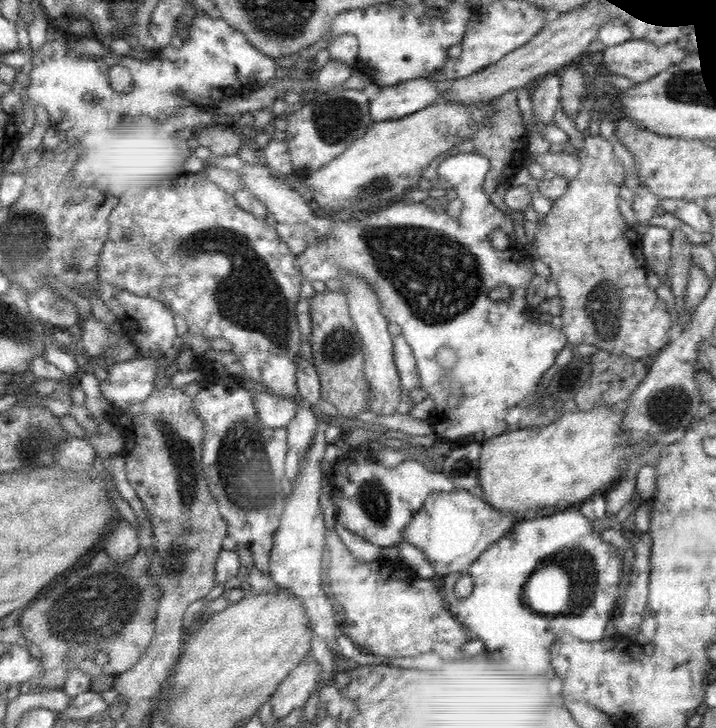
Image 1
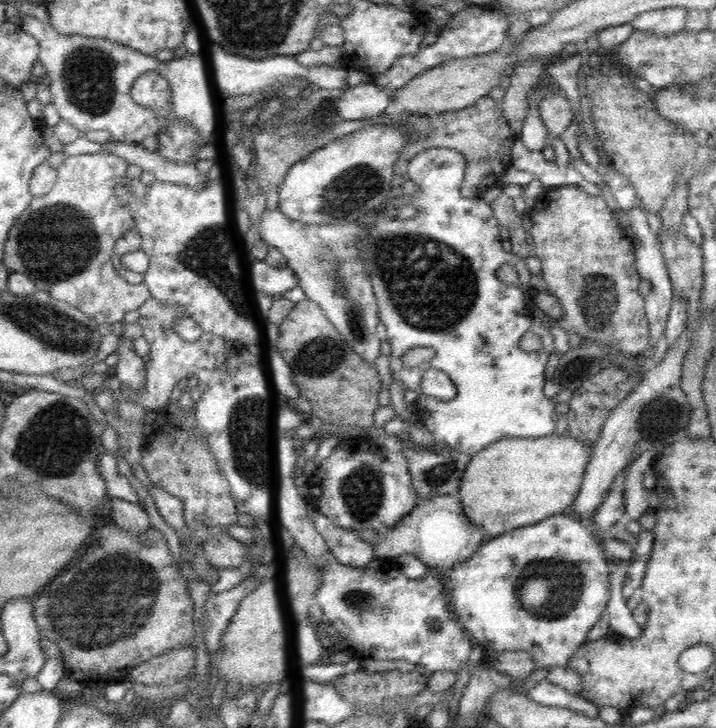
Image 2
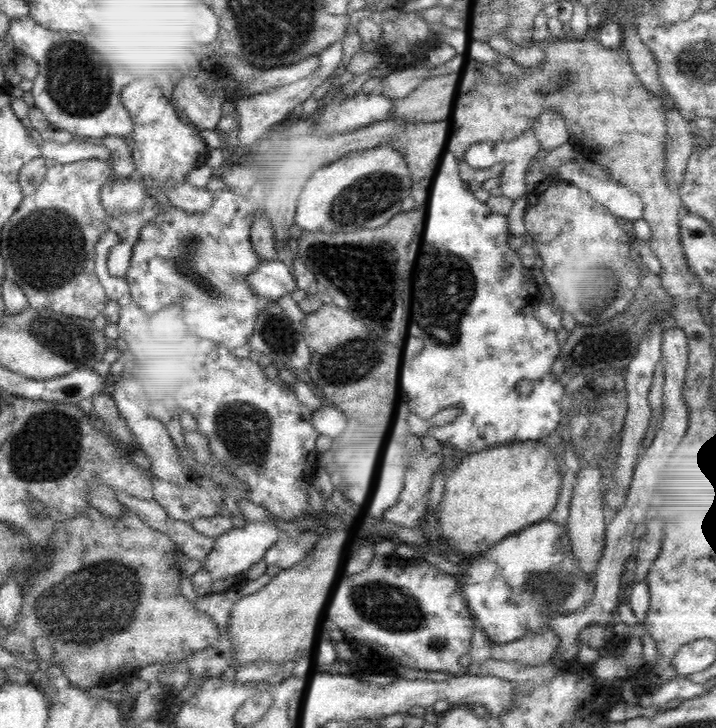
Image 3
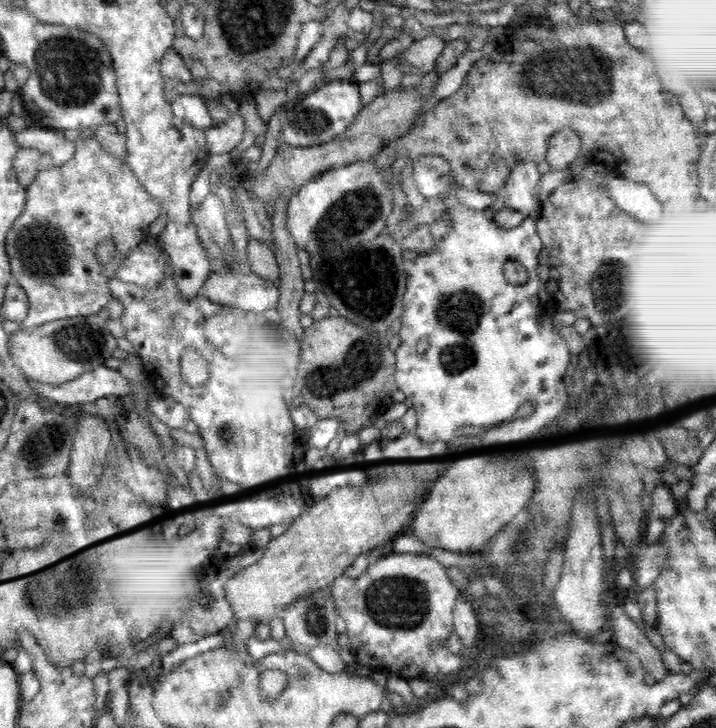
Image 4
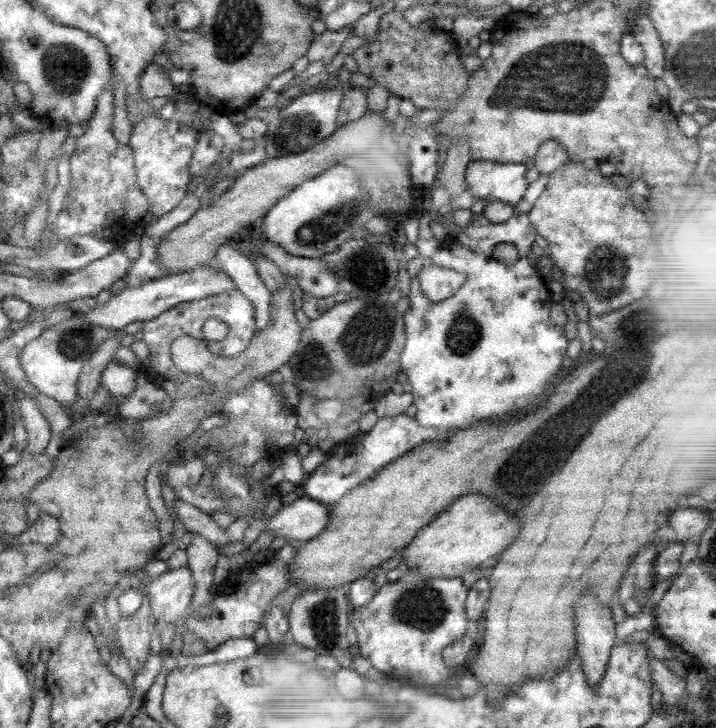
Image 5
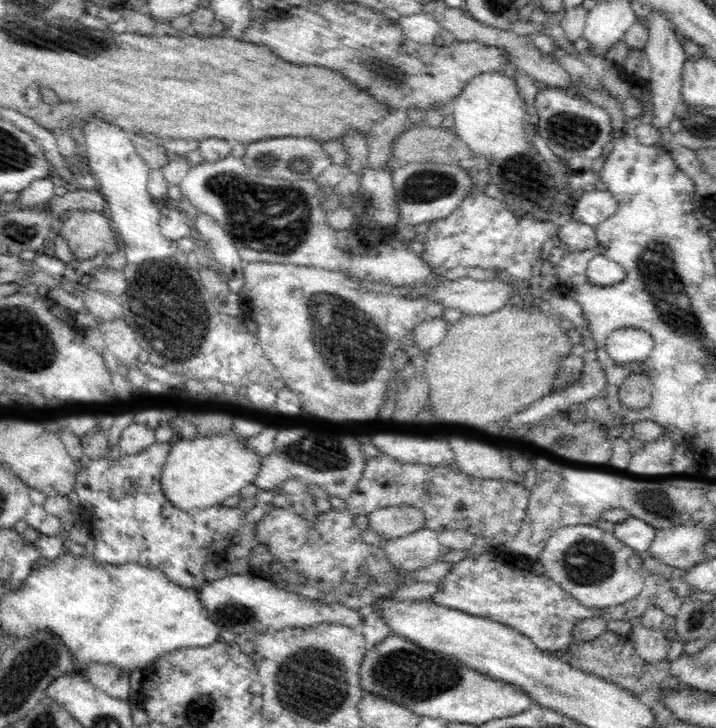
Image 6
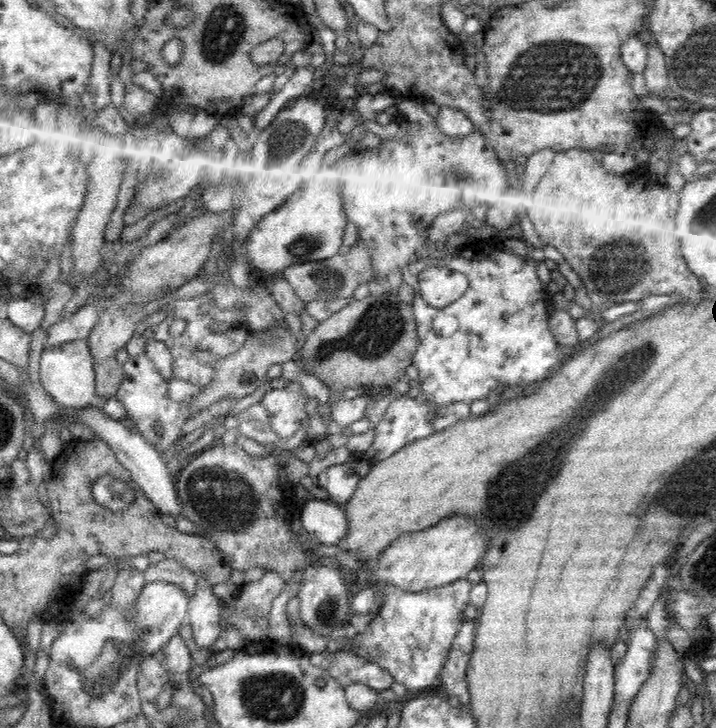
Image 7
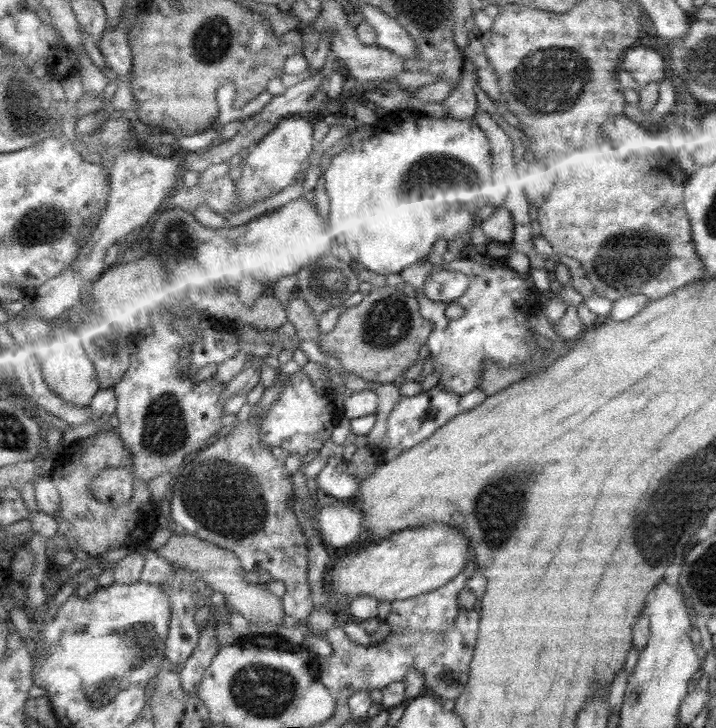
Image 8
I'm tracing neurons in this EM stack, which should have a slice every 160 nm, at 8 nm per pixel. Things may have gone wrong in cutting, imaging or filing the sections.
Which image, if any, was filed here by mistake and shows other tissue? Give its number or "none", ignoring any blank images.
6

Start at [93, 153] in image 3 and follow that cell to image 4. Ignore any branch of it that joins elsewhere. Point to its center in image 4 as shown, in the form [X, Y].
[43, 139]

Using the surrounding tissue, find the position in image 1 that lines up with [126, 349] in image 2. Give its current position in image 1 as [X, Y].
[101, 352]

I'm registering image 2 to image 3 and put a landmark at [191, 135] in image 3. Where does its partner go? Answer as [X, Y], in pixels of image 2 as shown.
[205, 130]

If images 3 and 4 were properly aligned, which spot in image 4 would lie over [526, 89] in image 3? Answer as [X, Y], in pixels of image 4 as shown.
[543, 90]

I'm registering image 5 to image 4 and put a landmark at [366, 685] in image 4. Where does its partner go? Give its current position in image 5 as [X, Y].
[383, 693]

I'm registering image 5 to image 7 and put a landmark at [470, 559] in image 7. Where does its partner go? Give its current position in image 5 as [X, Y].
[466, 558]

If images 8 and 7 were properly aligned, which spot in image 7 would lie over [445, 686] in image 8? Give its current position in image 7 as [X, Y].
[443, 689]

